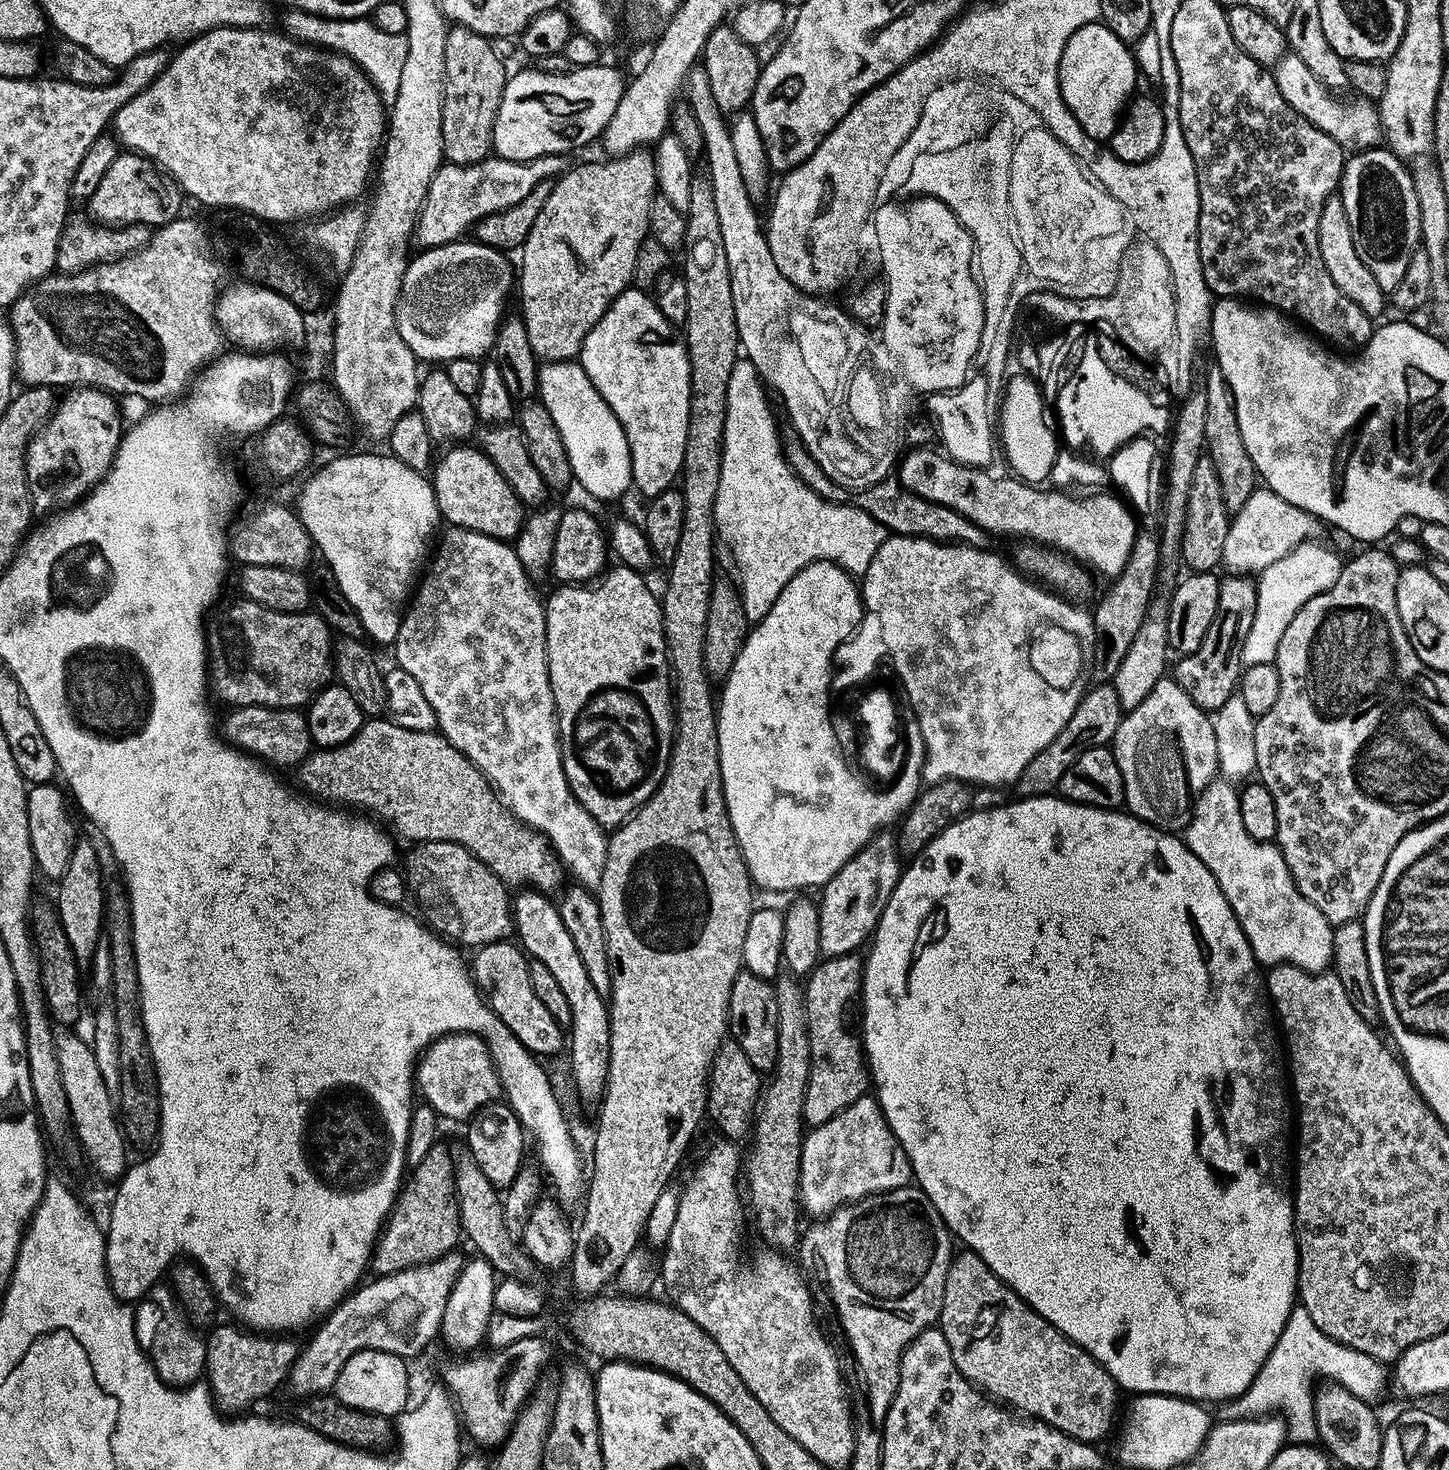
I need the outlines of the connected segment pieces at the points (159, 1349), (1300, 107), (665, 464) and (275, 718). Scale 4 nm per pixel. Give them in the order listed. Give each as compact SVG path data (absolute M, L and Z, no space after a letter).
M164 1282L151 1286L148 1298L158 1304L161 1317L157 1320L147 1355L152 1363L152 1369L158 1378L169 1387L188 1387L195 1383L205 1371L205 1346L202 1334L188 1320L187 1315L181 1310L173 1289Z
M1293 54L1281 55L1275 61L1274 75L1282 98L1286 98L1293 112L1306 118L1306 122L1310 122L1318 130L1330 134L1330 138L1337 140L1345 149L1363 150L1377 147L1381 143L1380 110L1373 101L1356 98L1353 99L1353 104L1343 104L1333 89L1318 81L1302 59Z
M629 286L612 299L612 304L586 334L578 357L578 363L586 370L590 382L594 382L598 394L602 394L610 410L614 410L622 426L632 460L632 483L635 491L640 491L644 498L657 496L673 487L672 479L675 476L677 479L684 467L689 402L692 397L692 367L688 345L683 339L676 337L675 340L668 336L671 332L674 332L674 326L660 313L655 299L639 292L636 286Z
M251 704L245 708L232 708L229 713L224 720L224 732L222 728L223 739L233 748L247 752L249 756L273 769L295 769L313 751L308 718L303 711L295 708L260 708Z

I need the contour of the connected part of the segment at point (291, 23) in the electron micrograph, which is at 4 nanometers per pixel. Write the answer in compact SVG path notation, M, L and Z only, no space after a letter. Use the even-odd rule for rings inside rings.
M291 9L284 15L282 25L285 35L309 46L335 51L350 57L369 79L379 95L381 103L390 106L396 100L398 83L401 81L402 66L408 53L408 40L404 34L389 34L374 28L367 17L358 19L326 19L308 12Z

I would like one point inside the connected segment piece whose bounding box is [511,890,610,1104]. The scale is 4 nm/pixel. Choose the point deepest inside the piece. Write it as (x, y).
(537, 923)

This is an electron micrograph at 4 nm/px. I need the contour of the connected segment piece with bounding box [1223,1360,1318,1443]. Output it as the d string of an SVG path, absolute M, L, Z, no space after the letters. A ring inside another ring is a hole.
M1263 1362L1262 1366L1256 1372L1250 1387L1240 1397L1235 1397L1225 1405L1223 1417L1225 1419L1247 1419L1257 1416L1269 1415L1271 1412L1283 1412L1286 1423L1286 1432L1293 1443L1313 1443L1317 1439L1316 1423L1313 1420L1313 1402L1314 1383L1312 1381L1318 1376L1318 1368L1310 1370L1280 1370L1282 1364L1267 1364Z

